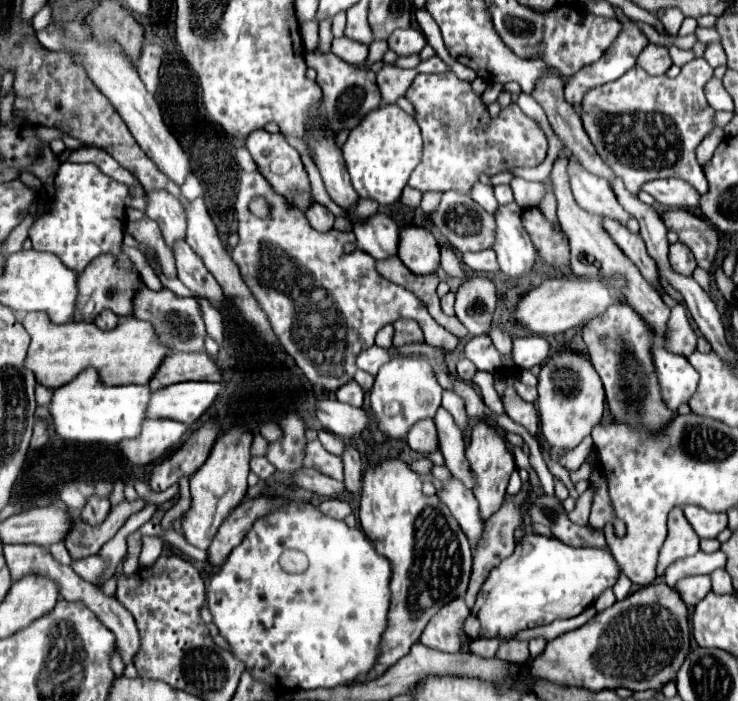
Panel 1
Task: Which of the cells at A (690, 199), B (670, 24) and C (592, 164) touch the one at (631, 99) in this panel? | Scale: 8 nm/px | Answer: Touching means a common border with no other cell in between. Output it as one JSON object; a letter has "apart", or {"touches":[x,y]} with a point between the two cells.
{"A":{"touches":[673,177]},"B":"apart","C":{"touches":[594,147]}}

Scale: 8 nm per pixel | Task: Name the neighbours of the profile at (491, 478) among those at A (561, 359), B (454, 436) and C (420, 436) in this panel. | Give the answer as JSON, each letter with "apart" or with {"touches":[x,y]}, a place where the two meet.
{"A":"apart","B":{"touches":[469,464]},"C":"apart"}

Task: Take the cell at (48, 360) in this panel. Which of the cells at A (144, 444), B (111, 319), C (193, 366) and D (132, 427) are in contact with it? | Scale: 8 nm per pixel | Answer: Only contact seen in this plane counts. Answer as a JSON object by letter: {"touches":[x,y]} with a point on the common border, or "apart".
{"A":"apart","B":{"touches":[104,329]},"C":{"touches":[157,367]},"D":{"touches":[99,379]}}

